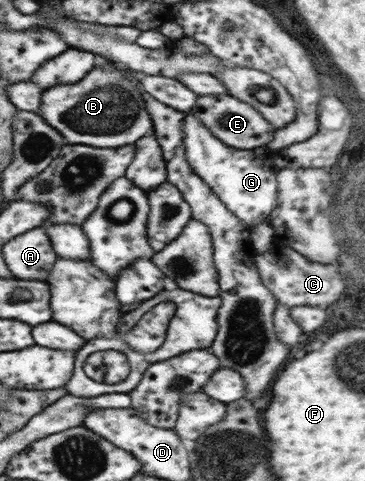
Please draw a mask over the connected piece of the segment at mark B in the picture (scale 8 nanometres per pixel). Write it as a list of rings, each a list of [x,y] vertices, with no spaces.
[[[95,66],[82,80],[74,84],[58,84],[42,91],[37,113],[48,125],[52,126],[52,129],[60,132],[67,144],[93,147],[132,146],[134,142],[144,138],[148,132],[151,133],[154,125],[138,90],[138,81],[130,82],[116,70],[118,68]]]

